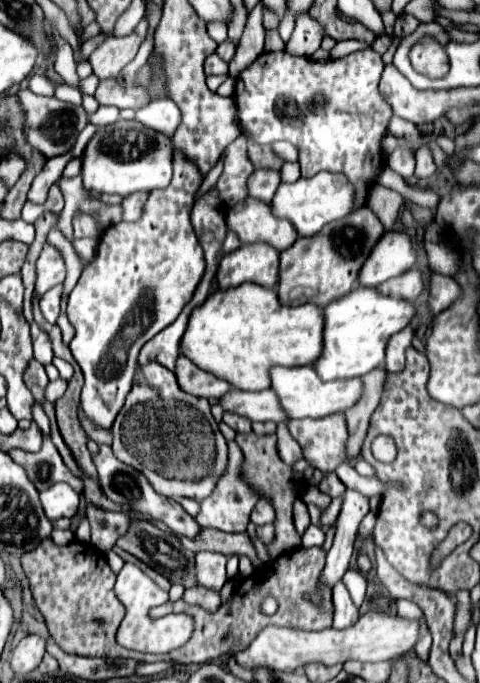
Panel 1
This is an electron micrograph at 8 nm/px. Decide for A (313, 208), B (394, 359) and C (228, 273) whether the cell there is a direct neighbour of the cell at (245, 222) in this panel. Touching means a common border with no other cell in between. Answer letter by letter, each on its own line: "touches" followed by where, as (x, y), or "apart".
A: touches (285, 219)
B: apart
C: touches (263, 243)

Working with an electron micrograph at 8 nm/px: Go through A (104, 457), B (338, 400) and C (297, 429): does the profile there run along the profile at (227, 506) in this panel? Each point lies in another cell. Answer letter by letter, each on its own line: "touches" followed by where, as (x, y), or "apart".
A: touches (197, 523)
B: apart
C: apart

